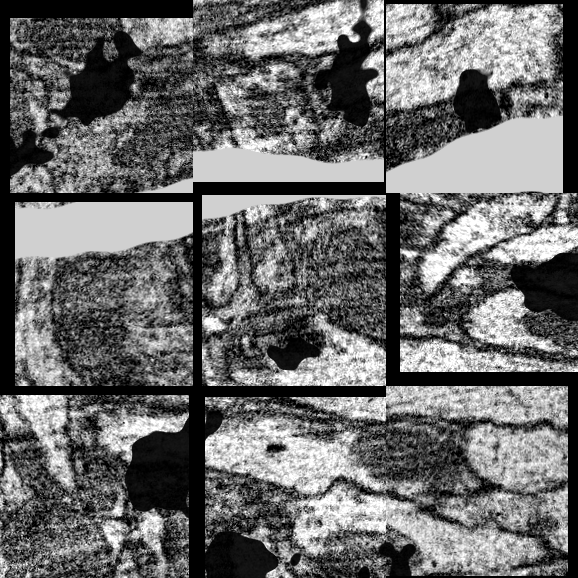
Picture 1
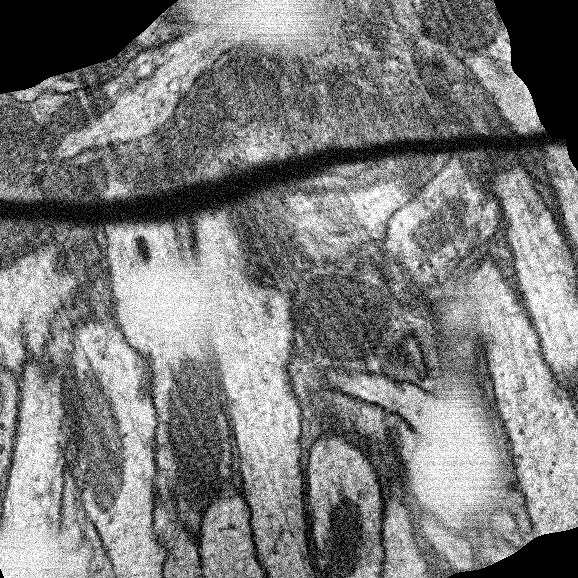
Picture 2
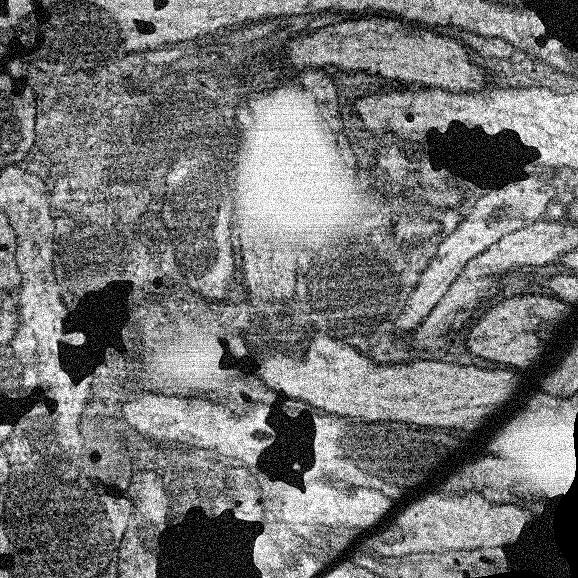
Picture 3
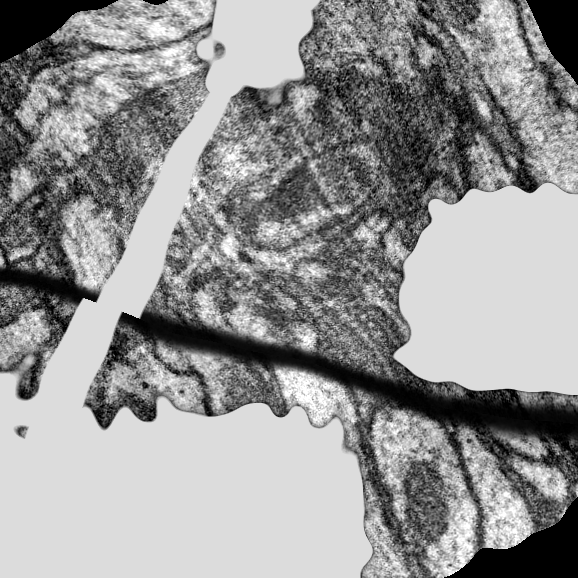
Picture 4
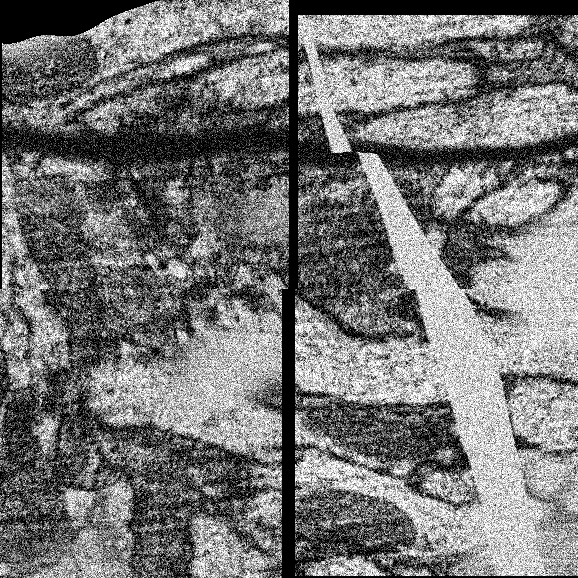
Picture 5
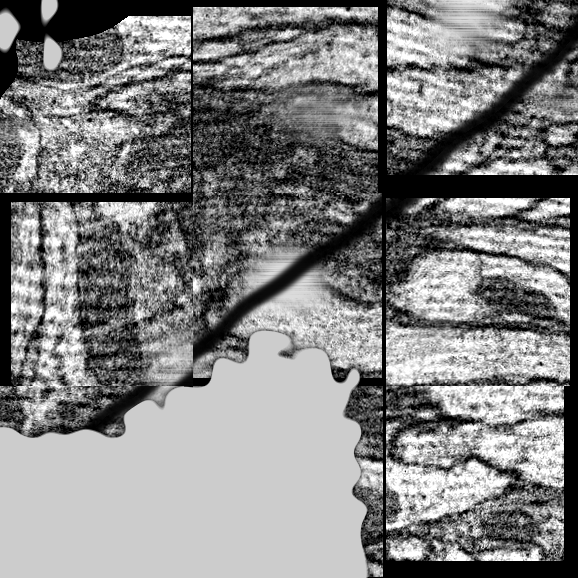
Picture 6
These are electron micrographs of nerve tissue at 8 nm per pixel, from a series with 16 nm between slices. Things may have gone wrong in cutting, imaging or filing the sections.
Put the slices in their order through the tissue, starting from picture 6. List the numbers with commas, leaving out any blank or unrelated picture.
6, 5, 4, 1, 2, 3

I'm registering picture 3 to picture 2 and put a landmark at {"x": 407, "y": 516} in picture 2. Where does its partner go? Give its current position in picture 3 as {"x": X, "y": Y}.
{"x": 564, "y": 276}

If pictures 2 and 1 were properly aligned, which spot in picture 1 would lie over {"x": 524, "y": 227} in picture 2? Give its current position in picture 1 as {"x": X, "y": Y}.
{"x": 309, "y": 36}

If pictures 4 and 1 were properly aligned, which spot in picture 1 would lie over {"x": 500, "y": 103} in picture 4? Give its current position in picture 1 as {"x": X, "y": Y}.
{"x": 192, "y": 39}

